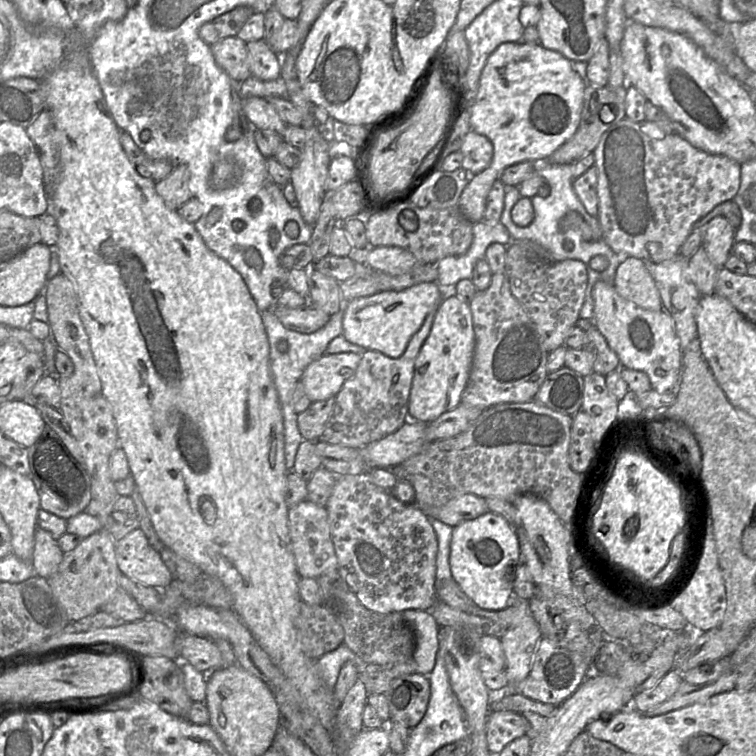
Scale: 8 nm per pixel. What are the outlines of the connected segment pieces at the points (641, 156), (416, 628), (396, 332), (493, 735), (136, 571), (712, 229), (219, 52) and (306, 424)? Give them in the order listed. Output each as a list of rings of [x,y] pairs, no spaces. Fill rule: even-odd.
[[[623,118],[601,137],[598,145],[593,151],[594,165],[597,168],[597,196],[598,196],[598,221],[602,231],[602,239],[618,255],[618,259],[623,262],[627,257],[634,257],[641,260],[650,260],[654,263],[672,259],[679,253],[679,249],[694,229],[694,224],[705,217],[717,205],[725,201],[732,200],[740,185],[740,164],[733,159],[723,155],[709,154],[692,146],[679,134],[667,133],[654,122],[647,120],[634,122],[628,118]]]
[[[408,609],[402,612],[405,621],[412,627],[415,636],[414,660],[419,674],[430,674],[439,650],[439,626],[427,611]]]
[[[423,282],[401,291],[388,290],[345,302],[342,335],[367,351],[378,351],[391,358],[401,357],[427,315],[441,300],[437,282]]]
[[[490,712],[486,721],[487,743],[491,753],[501,753],[515,739],[526,735],[526,723],[521,713]]]
[[[137,528],[115,544],[115,555],[121,574],[159,590],[172,582],[172,574],[160,554]]]
[[[719,215],[705,226],[702,245],[709,260],[718,268],[724,266],[734,244],[735,229],[728,220]]]
[[[239,37],[223,38],[211,45],[211,51],[216,63],[233,82],[240,84],[252,76],[247,45]]]
[[[335,397],[312,402],[302,413],[297,415],[297,424],[303,439],[317,441],[328,426],[333,413]]]

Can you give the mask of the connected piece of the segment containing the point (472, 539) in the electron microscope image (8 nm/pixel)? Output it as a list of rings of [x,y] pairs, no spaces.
[[[491,511],[453,527],[450,545],[452,578],[482,609],[505,609],[514,598],[513,567],[520,563],[520,546],[515,527]]]

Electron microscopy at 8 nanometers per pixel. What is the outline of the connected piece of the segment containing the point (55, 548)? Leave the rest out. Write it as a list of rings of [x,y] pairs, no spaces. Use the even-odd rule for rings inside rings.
[[[36,528],[32,557],[35,575],[50,578],[57,571],[63,555],[57,540],[49,532]]]

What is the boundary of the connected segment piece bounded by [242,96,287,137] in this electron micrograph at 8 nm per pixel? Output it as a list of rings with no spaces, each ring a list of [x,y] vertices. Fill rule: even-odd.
[[[254,96],[249,97],[242,100],[242,107],[248,121],[255,128],[273,130],[283,137],[287,124],[269,103],[269,100]]]

